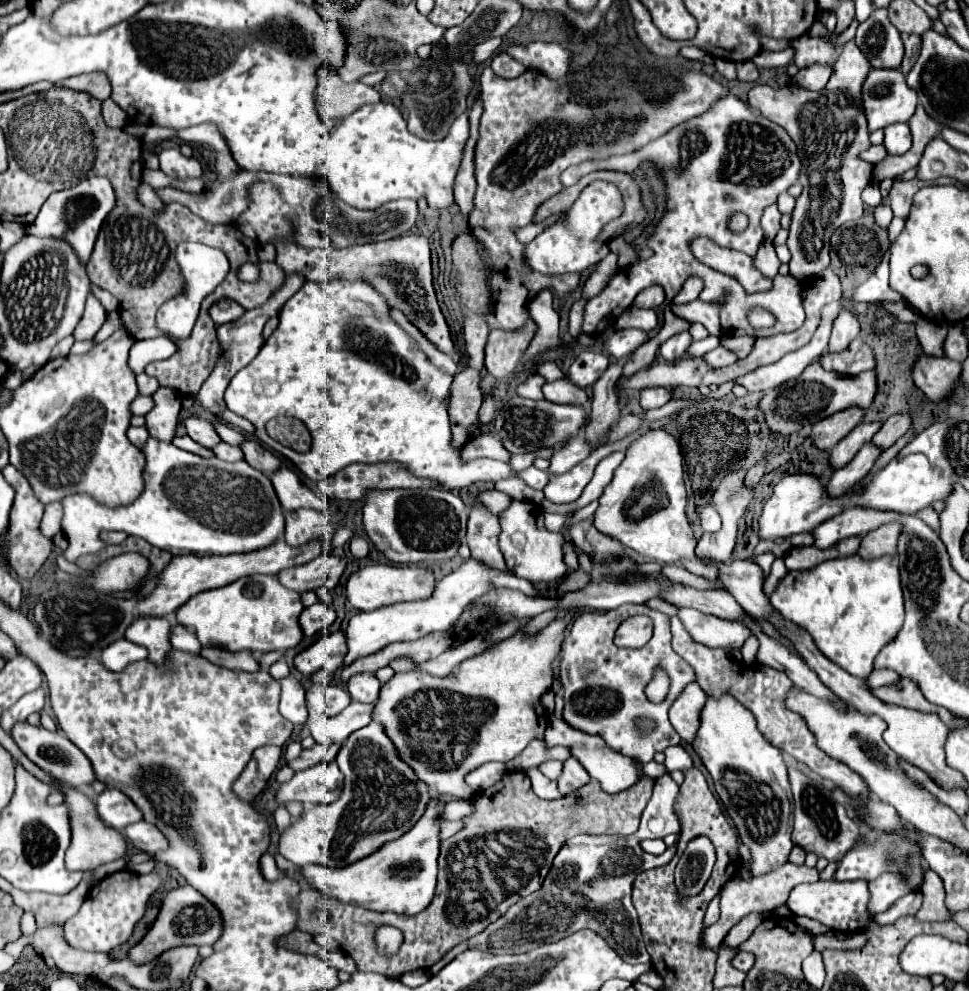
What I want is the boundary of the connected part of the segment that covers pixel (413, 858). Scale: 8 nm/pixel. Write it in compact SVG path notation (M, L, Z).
M432 797L426 807L424 817L402 837L388 841L382 849L372 855L346 865L346 867L324 867L324 865L306 865L306 881L326 893L336 897L342 903L360 905L374 911L394 911L394 913L420 913L428 907L434 897L436 873L438 873L438 851L440 851L440 813L442 801Z

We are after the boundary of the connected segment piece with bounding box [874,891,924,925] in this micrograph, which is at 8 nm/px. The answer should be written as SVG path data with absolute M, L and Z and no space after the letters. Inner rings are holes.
M920 891L908 893L908 895L900 897L890 909L886 909L886 911L880 913L880 915L876 915L874 919L878 921L878 925L892 925L892 923L896 923L896 921L902 919L902 917L916 915L918 909L922 907L922 901L924 901L924 895L922 895Z

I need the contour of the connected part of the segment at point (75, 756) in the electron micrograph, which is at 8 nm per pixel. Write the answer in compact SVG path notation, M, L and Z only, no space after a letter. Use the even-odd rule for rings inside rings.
M16 723L12 727L12 739L16 741L16 745L26 753L26 757L30 761L34 761L42 771L50 773L52 777L72 785L72 787L82 787L82 785L90 785L94 781L94 771L92 765L88 761L88 757L60 731L46 731L44 727L32 727L28 723Z

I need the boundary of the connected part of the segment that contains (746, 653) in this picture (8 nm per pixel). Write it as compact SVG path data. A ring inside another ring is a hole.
M750 635L750 639L744 641L744 645L742 645L740 651L742 651L742 657L744 657L746 663L754 663L756 651L758 651L758 639L754 635Z

